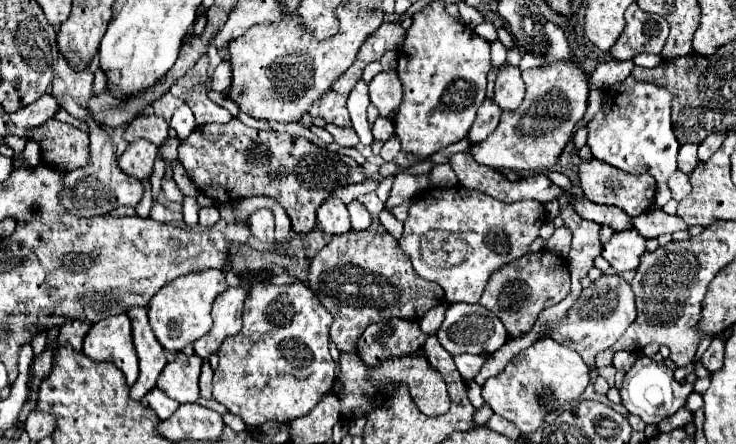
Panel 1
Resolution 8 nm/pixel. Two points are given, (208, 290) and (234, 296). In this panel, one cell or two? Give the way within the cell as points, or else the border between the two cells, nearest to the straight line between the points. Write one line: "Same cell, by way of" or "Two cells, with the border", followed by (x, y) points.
Two cells, with the border (193, 344), (198, 338), (201, 338), (210, 331), (213, 324), (211, 311), (214, 300), (224, 290), (227, 290), (229, 286)

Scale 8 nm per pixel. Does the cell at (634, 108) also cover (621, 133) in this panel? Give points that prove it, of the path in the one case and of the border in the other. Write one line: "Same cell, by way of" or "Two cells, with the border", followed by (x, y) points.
Same cell, by way of (631, 131)

